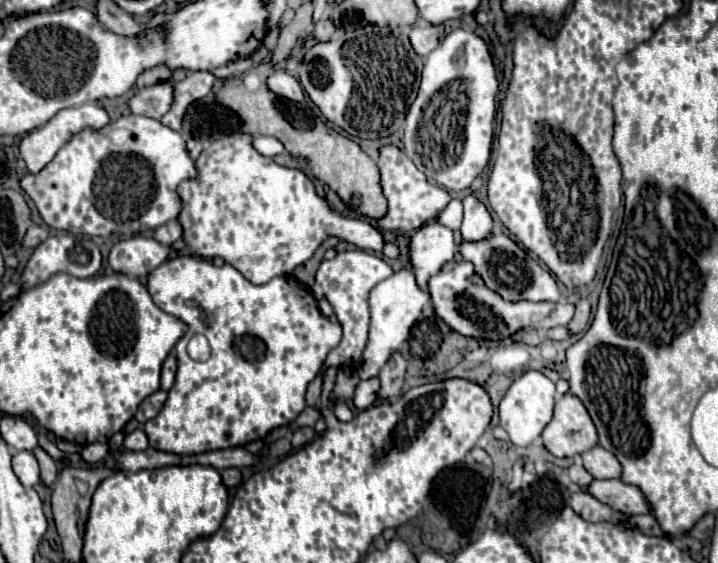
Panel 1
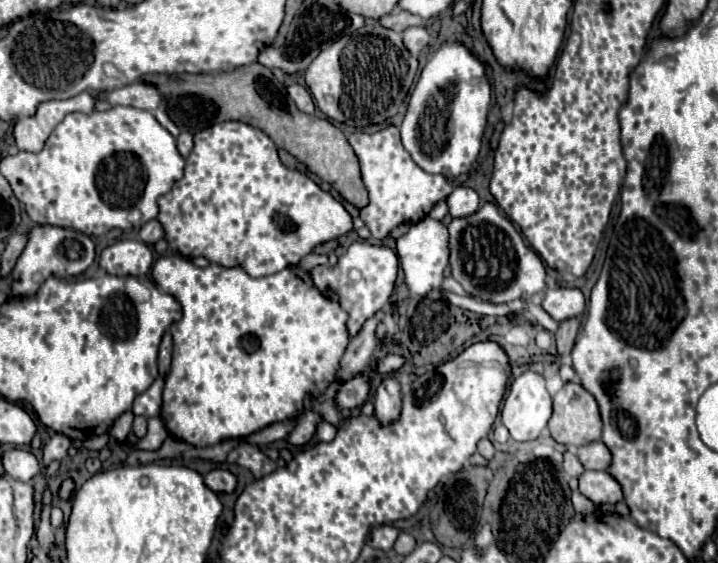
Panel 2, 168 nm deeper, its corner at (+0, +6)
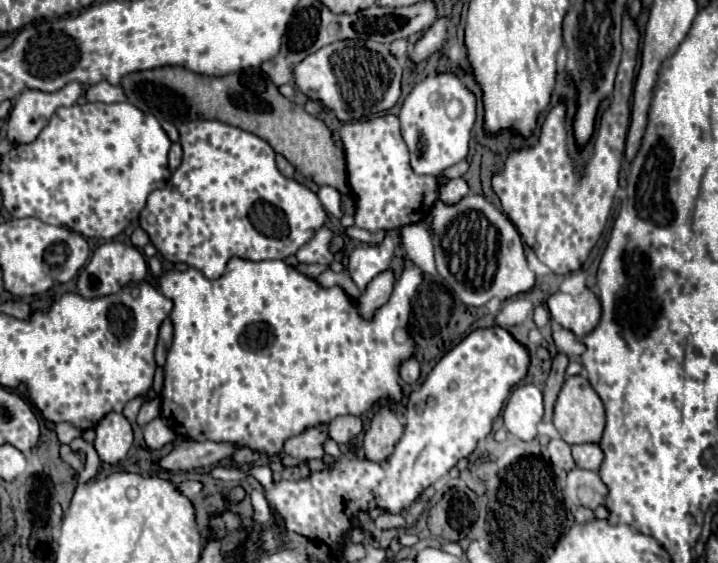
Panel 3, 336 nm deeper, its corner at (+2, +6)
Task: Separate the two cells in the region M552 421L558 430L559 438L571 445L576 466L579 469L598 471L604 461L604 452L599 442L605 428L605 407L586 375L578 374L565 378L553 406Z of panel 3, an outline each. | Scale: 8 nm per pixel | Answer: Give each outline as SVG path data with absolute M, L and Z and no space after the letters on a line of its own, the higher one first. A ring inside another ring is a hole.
M578 374L565 378L553 406L552 421L554 427L558 430L559 438L563 439L568 445L599 444L605 428L605 407L586 375Z
M582 443L571 446L572 458L579 469L598 471L604 461L600 444Z

